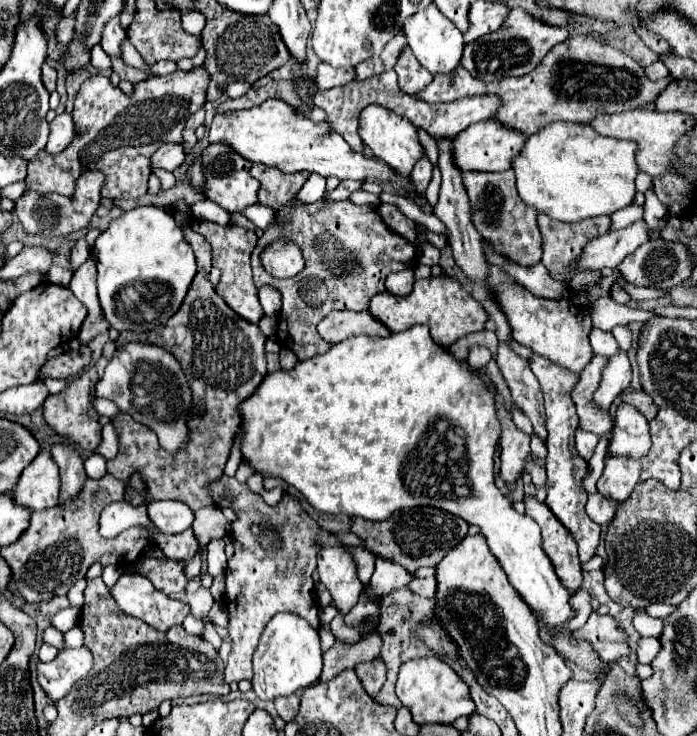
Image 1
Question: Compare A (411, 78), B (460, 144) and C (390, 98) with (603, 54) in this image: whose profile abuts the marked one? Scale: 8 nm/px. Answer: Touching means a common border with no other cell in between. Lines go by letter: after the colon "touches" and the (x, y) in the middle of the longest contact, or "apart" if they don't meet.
A: touches (426, 85)
B: touches (510, 127)
C: touches (464, 97)

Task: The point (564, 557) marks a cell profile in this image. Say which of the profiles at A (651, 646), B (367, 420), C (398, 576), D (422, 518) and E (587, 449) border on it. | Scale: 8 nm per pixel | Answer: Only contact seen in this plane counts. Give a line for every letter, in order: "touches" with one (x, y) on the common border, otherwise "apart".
A: apart
B: touches (547, 555)
C: apart
D: apart
E: apart

